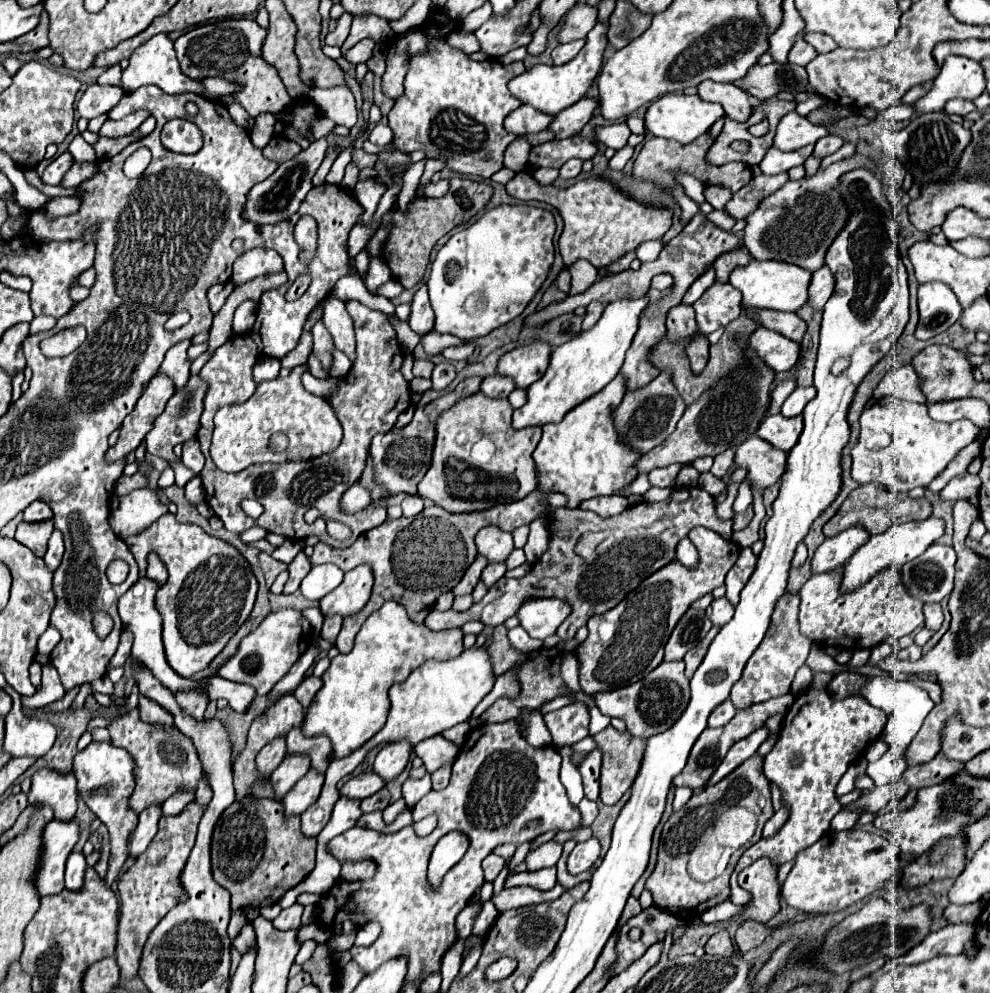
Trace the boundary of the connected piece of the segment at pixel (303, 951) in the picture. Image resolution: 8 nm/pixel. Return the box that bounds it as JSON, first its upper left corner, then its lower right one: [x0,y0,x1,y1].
[295,940,317,965]

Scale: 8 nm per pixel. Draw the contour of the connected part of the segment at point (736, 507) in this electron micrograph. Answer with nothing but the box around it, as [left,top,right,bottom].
[733,482,751,514]

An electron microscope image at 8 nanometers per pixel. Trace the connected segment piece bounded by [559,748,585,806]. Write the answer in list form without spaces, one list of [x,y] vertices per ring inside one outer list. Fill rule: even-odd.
[[[561,748],[559,750],[563,756],[563,766],[561,766],[561,782],[567,790],[567,796],[571,800],[573,806],[577,806],[581,802],[581,798],[585,796],[583,792],[583,778],[577,770],[575,764],[571,764],[571,750],[569,748]]]

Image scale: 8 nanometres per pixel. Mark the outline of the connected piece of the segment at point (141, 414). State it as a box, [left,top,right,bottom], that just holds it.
[105,374,173,462]

